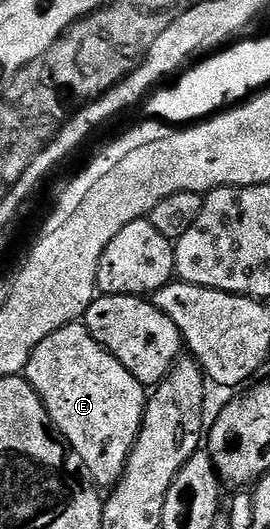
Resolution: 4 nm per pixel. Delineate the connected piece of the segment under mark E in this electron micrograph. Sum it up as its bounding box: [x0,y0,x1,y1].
[23,323,146,486]

